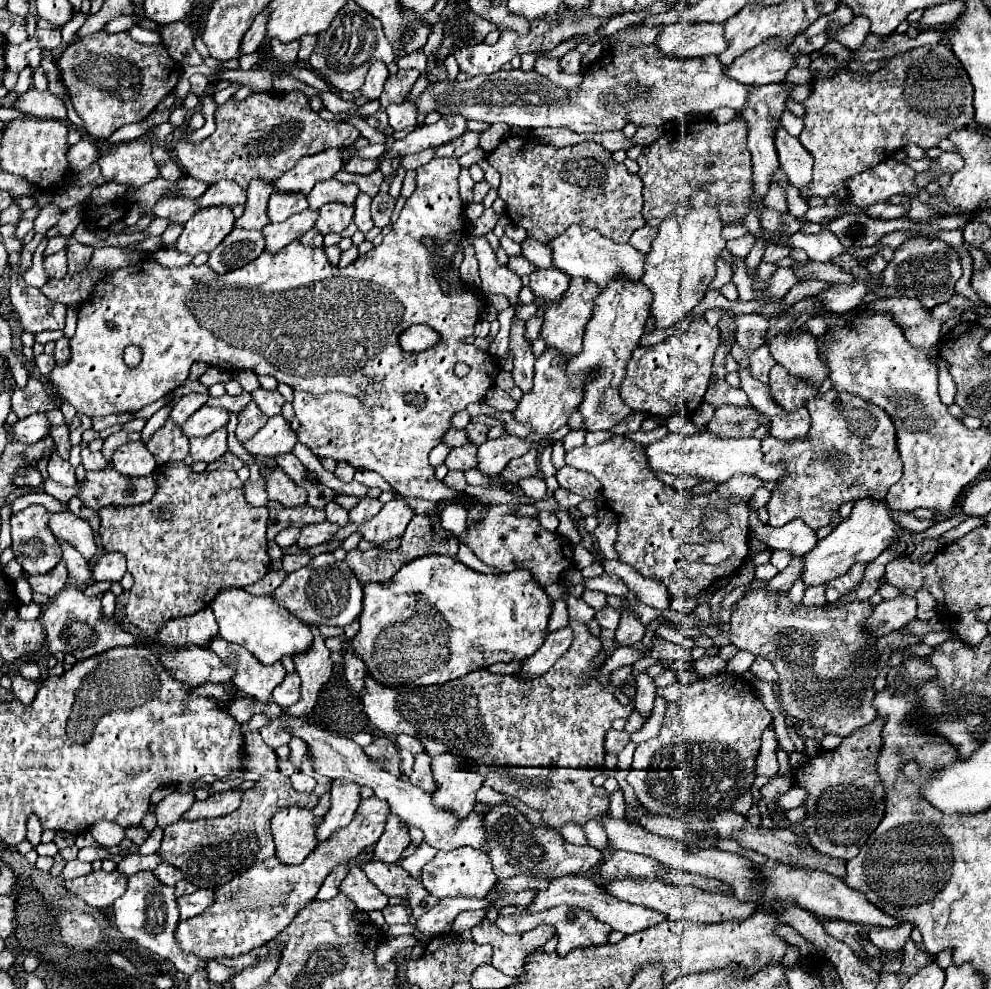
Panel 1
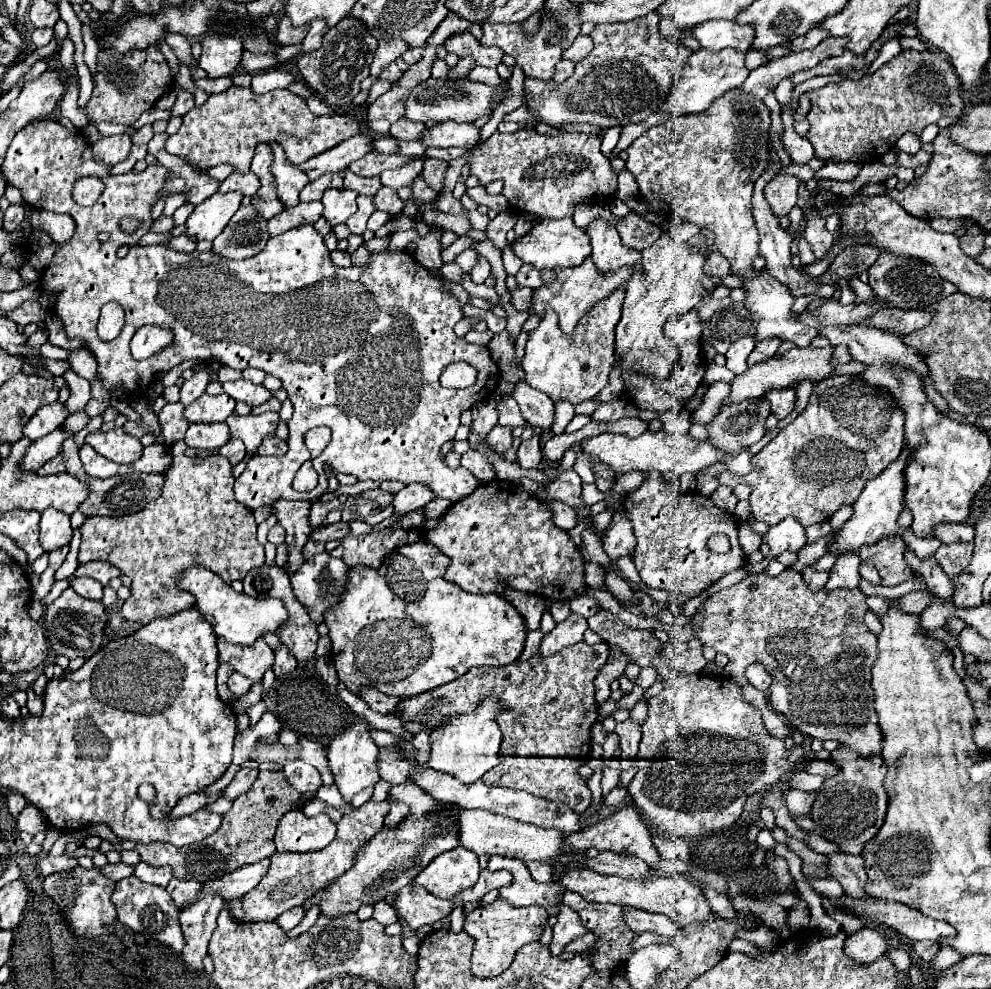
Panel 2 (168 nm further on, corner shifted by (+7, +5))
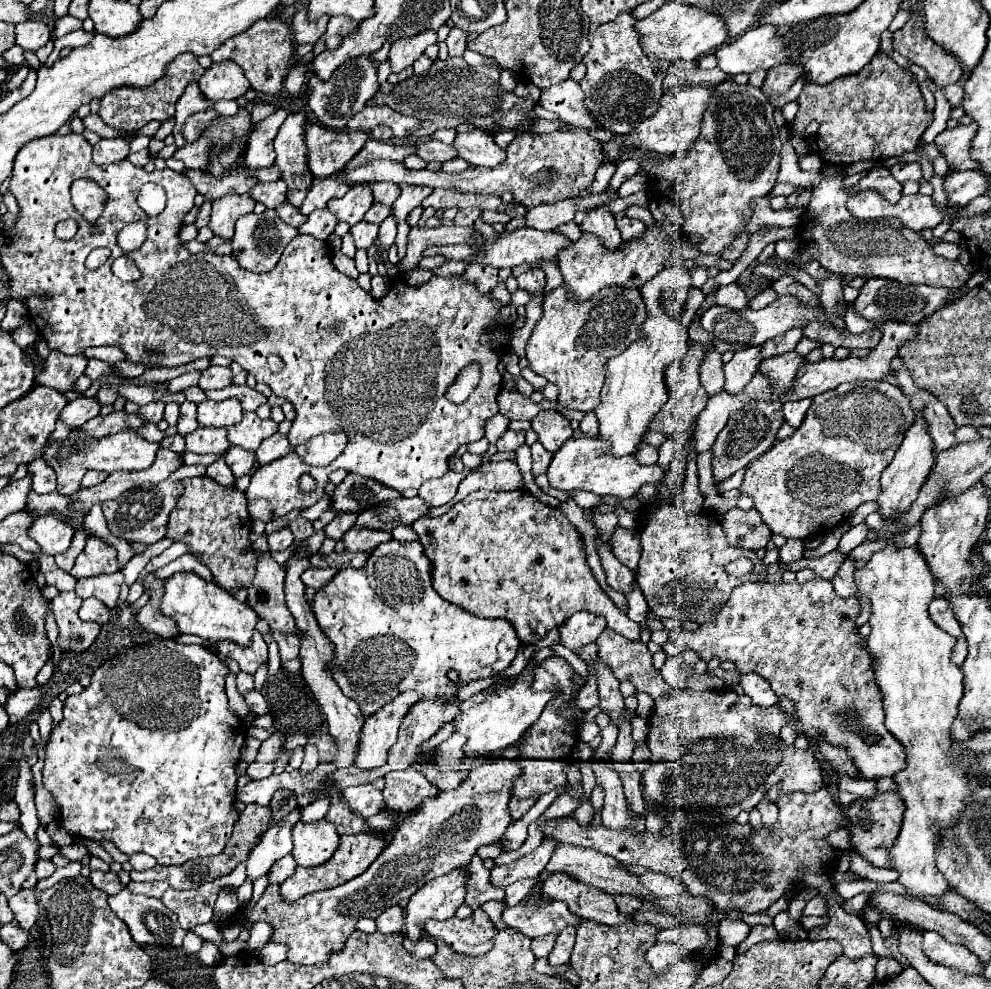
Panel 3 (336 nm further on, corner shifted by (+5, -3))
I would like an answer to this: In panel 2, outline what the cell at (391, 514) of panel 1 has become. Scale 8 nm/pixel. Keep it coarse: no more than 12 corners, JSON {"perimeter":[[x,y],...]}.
{"perimeter":[[409,484],[395,494],[395,512],[427,506],[435,496],[425,484]]}

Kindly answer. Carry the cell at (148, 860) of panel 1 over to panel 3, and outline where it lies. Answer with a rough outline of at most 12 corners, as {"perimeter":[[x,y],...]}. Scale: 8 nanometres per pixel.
{"perimeter":[[91,872],[91,882],[107,894],[123,888],[115,872]]}

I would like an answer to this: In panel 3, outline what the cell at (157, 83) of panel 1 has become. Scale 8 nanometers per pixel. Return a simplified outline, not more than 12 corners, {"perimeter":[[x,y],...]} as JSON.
{"perimeter":[[179,54],[145,88],[119,86],[101,98],[101,120],[141,130],[175,114],[187,82],[203,68]]}

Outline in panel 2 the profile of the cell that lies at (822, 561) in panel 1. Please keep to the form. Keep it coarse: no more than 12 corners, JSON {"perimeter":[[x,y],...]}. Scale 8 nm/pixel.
{"perimeter":[[909,450],[869,480],[829,552],[901,536],[923,560],[941,546],[899,528]]}

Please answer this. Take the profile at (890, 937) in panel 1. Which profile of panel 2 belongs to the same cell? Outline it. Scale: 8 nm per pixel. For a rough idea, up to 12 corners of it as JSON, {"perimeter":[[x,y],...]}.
{"perimeter":[[875,928],[849,934],[845,954],[871,964],[887,952]]}

